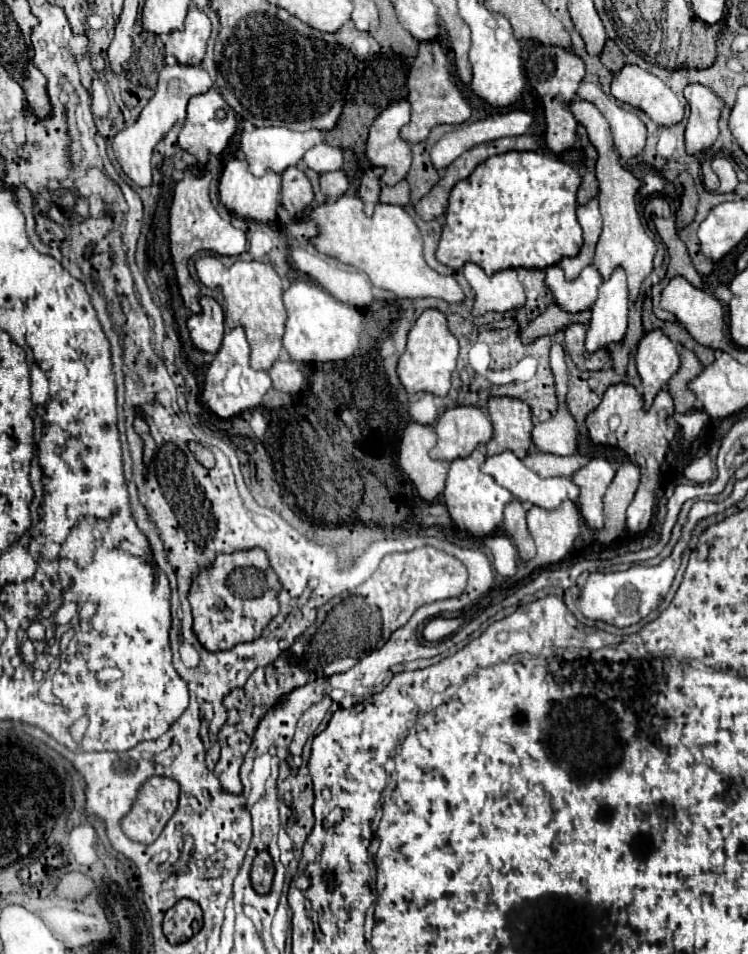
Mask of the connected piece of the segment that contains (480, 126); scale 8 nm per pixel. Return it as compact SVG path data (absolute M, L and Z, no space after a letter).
M509 111L505 115L493 115L475 123L461 125L445 133L431 151L431 161L437 171L449 167L459 155L475 145L495 141L501 137L525 135L531 125L531 115L525 111Z

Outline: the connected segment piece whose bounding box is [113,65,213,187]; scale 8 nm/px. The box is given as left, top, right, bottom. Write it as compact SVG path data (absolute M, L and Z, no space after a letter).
M165 65L165 69L159 73L159 83L157 91L151 97L151 101L145 105L141 111L139 119L135 125L125 127L119 131L113 139L113 151L115 157L123 169L123 173L139 187L149 187L151 185L151 155L159 139L177 123L181 121L183 127L186 120L187 103L195 94L208 91L213 85L211 77L205 81L205 69L203 67L185 67L185 65Z

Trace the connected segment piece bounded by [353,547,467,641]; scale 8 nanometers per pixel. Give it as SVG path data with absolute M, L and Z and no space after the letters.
M419 547L407 553L393 553L383 557L379 569L363 585L355 587L353 595L361 595L369 599L369 603L375 603L381 615L381 619L377 619L377 623L381 623L381 641L387 641L387 637L395 629L403 627L419 607L433 601L459 597L465 587L467 571L461 561L433 547Z

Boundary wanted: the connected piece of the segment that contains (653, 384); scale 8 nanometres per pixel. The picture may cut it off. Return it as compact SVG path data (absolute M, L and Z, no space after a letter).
M655 329L651 333L645 333L645 337L641 339L635 363L643 383L645 409L649 409L657 393L665 389L667 381L679 371L679 353L669 337L663 335L663 331Z

